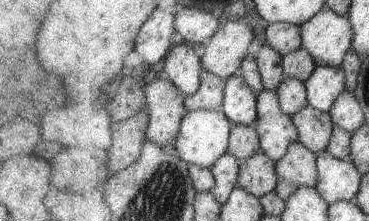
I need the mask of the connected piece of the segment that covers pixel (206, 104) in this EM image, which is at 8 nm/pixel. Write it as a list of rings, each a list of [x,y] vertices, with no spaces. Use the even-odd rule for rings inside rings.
[[[204,70],[201,77],[201,89],[197,93],[186,95],[185,107],[189,112],[193,110],[221,110],[225,101],[226,80],[209,70]]]

